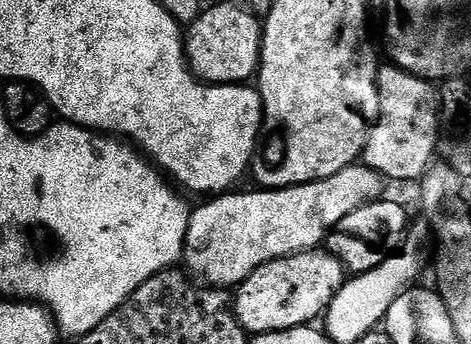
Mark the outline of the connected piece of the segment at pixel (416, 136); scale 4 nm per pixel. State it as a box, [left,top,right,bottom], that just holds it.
[362,62,440,182]

